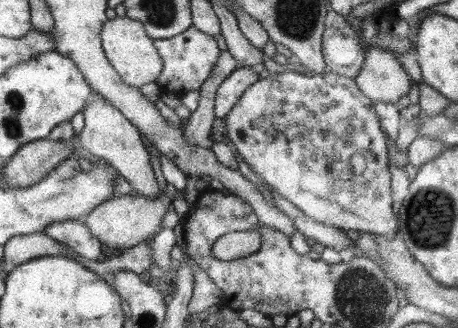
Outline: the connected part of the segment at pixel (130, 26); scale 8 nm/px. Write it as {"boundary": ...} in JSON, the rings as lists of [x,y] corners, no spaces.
{"boundary":[[[127,16],[108,19],[101,26],[101,41],[109,63],[128,87],[141,89],[144,85],[155,82],[161,74],[163,59],[153,45],[153,39],[145,33],[141,21],[129,19]]]}

